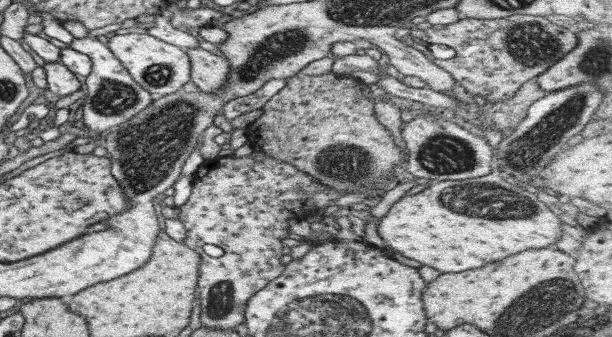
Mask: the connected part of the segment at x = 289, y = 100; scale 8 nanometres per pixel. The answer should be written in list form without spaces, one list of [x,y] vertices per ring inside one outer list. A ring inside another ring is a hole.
[[[332,72],[317,76],[298,73],[286,78],[285,85],[261,107],[262,114],[244,128],[247,141],[254,151],[294,165],[298,171],[316,177],[316,181],[342,195],[364,191],[372,194],[388,181],[394,165],[398,165],[406,154],[394,144],[392,135],[374,117],[372,100],[361,93],[361,85],[349,75],[337,76]]]

